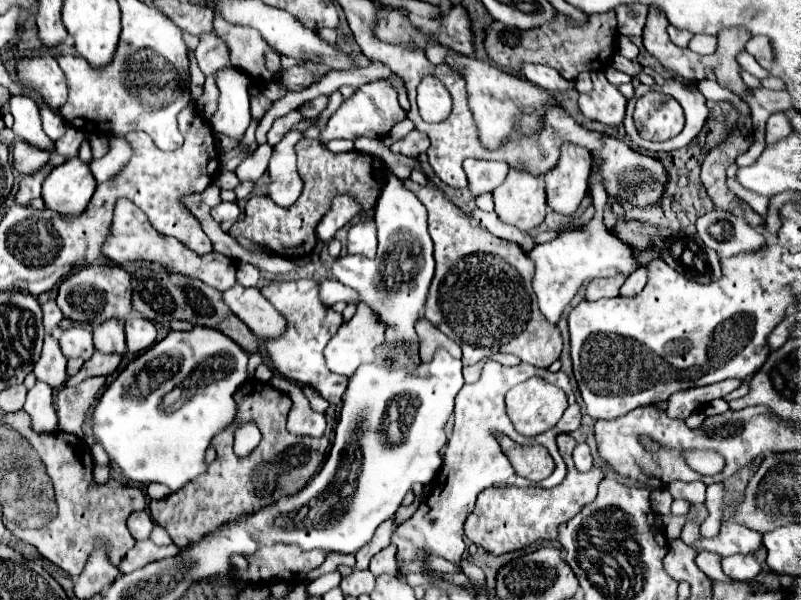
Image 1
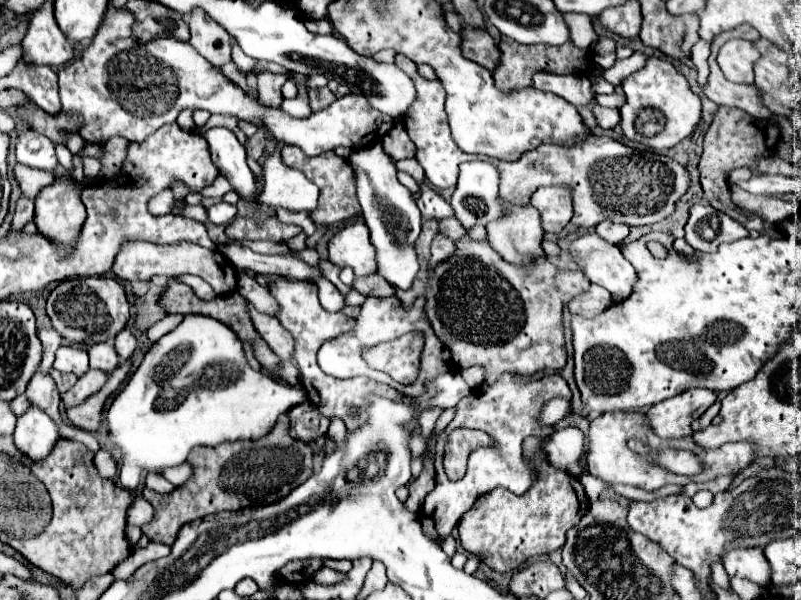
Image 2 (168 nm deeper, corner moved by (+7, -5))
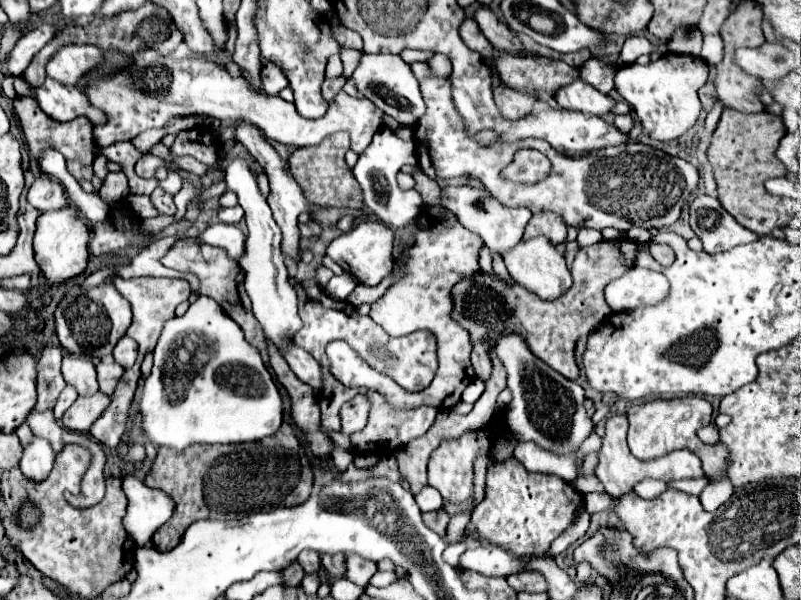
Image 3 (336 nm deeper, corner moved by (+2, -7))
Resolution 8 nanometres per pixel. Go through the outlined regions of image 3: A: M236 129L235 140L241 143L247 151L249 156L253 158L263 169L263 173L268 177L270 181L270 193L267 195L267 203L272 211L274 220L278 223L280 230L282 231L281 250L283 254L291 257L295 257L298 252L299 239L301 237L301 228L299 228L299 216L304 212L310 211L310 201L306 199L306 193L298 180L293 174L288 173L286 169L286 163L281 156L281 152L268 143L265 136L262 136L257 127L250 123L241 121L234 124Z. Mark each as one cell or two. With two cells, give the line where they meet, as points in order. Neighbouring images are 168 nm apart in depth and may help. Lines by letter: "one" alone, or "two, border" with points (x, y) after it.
A: one

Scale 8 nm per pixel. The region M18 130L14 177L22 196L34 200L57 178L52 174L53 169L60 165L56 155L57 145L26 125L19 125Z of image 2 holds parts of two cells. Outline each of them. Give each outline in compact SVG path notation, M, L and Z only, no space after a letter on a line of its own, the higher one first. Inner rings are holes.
M19 125L15 146L16 161L22 166L53 173L59 164L56 144L45 135L33 131L26 125Z
M19 163L15 164L14 174L22 196L32 200L36 199L37 194L45 190L49 184L53 184L53 180L57 178L48 171L22 166Z

